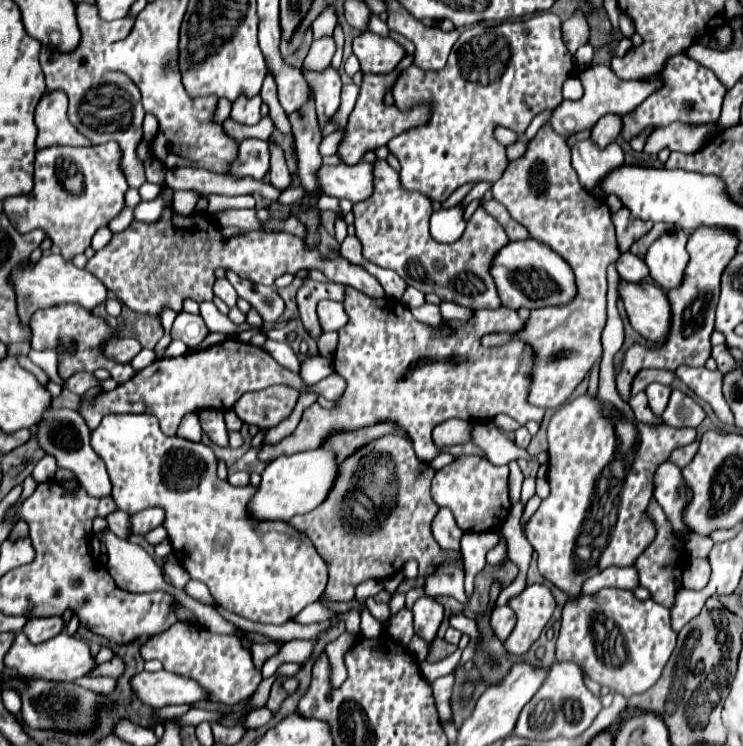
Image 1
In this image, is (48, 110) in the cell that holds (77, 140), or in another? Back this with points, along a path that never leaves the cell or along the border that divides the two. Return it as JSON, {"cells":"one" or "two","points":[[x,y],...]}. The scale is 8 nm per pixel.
{"cells":"one","points":[[57,130]]}

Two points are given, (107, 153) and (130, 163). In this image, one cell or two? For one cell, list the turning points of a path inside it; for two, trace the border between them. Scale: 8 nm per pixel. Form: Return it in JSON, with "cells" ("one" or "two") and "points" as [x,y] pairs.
{"cells":"two","points":[[93,145],[107,144],[111,141],[113,141],[113,143],[118,143],[118,146],[120,146],[121,150],[120,170],[124,173],[129,188]]}

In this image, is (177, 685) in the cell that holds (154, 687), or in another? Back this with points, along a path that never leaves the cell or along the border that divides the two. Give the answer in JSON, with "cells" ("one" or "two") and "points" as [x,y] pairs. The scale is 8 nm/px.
{"cells":"one","points":[[165,683]]}

